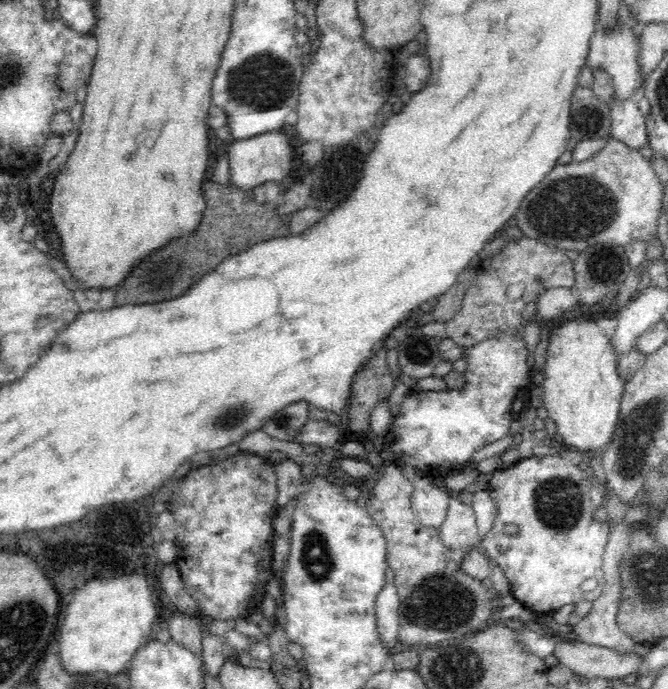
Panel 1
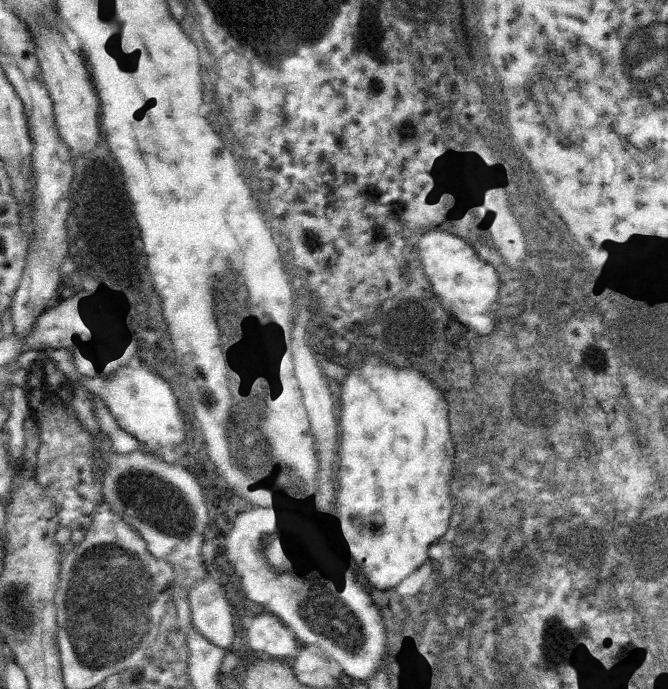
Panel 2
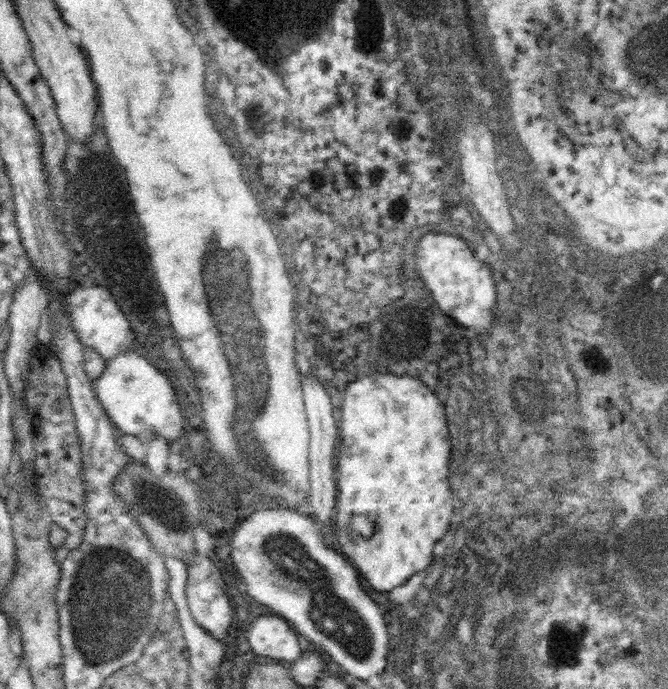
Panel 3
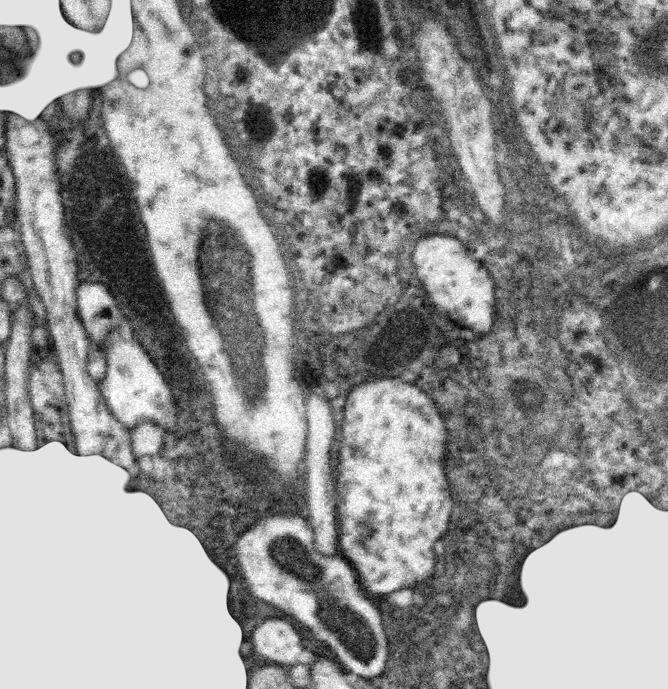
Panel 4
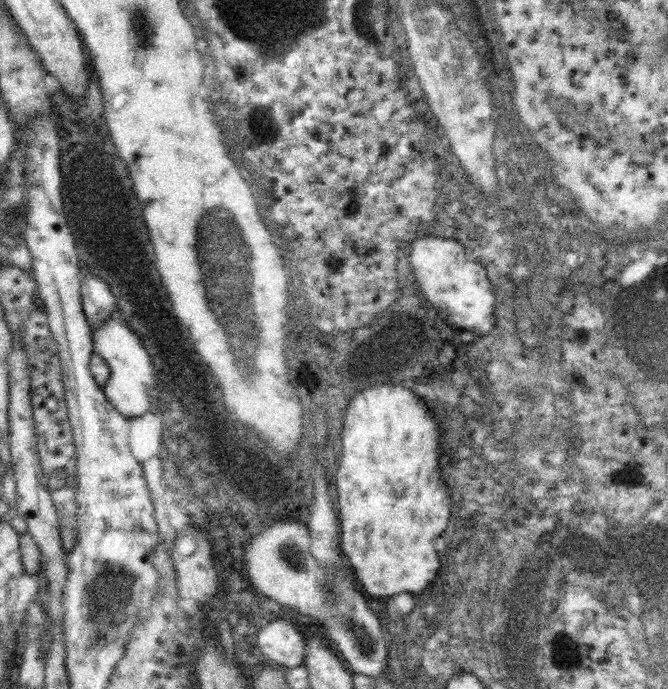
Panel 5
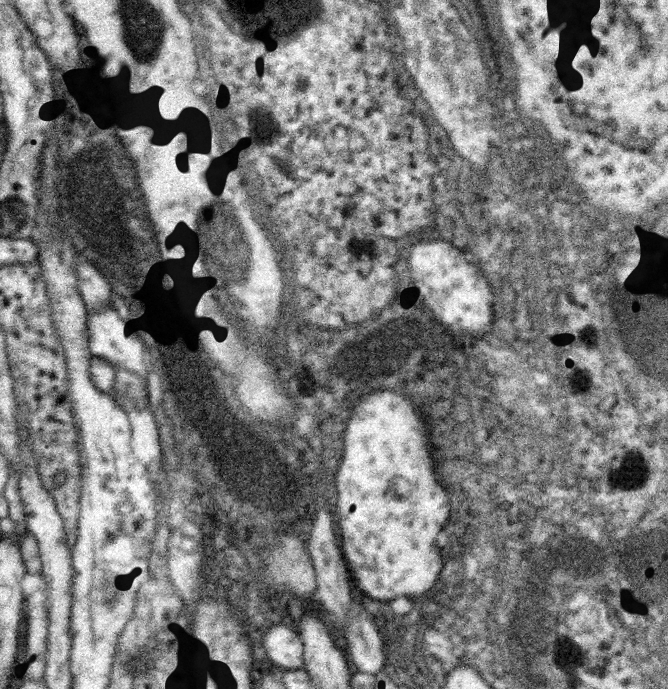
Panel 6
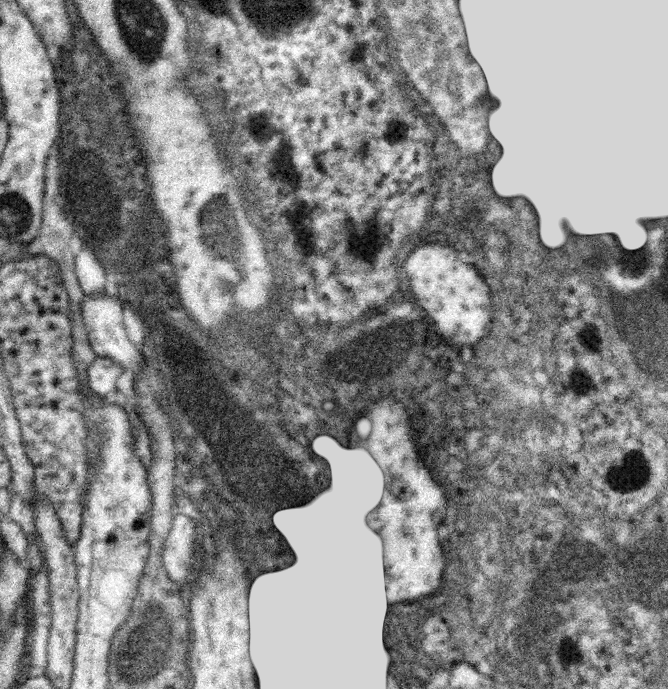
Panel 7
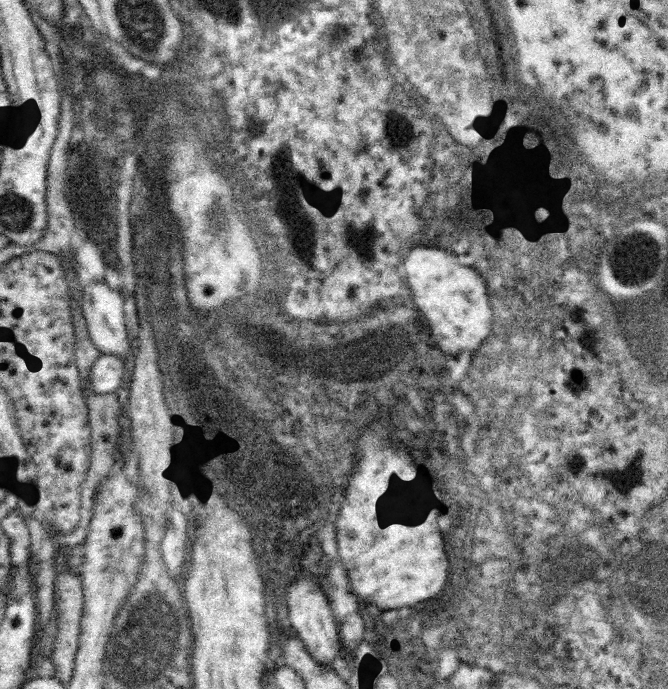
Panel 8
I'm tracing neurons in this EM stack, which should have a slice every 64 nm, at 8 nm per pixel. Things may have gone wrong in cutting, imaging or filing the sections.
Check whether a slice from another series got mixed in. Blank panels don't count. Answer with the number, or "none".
1

